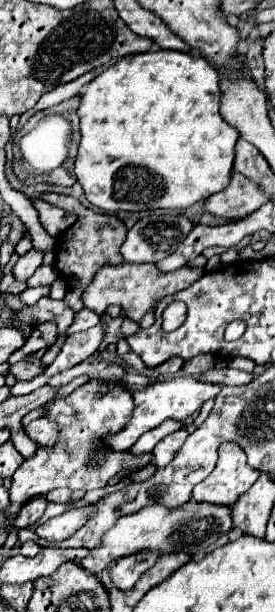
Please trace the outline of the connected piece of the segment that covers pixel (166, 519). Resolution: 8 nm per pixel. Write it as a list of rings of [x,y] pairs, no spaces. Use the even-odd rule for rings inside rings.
[[[189,500],[177,508],[165,508],[163,504],[151,504],[135,514],[121,516],[115,522],[115,526],[109,532],[105,532],[105,536],[101,538],[101,544],[93,548],[89,556],[85,556],[79,564],[91,574],[99,574],[111,562],[137,554],[137,552],[145,552],[145,550],[157,552],[159,556],[169,554],[169,552],[185,552],[185,554],[191,554],[191,558],[199,558],[199,546],[205,550],[219,536],[227,534],[231,526],[233,526],[231,508],[227,506],[197,504],[195,500]]]

